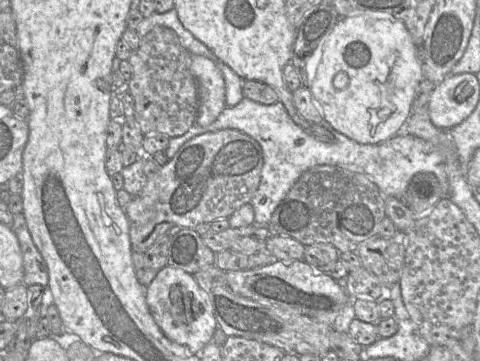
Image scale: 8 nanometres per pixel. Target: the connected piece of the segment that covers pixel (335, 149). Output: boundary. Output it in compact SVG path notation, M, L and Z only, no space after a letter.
M244 97L237 105L226 106L210 125L201 127L194 124L184 135L170 138L165 153L169 160L191 138L222 129L236 129L256 140L263 152L263 167L258 189L250 203L254 210L252 225L259 227L268 227L274 211L303 173L322 165L339 166L361 173L379 188L384 197L398 199L406 192L413 176L428 172L436 176L444 194L449 195L446 151L443 147L436 147L428 141L409 134L396 134L377 144L360 144L334 130L324 119L320 124L334 134L335 139L332 143L319 141L306 133L292 120L282 102L263 105Z

